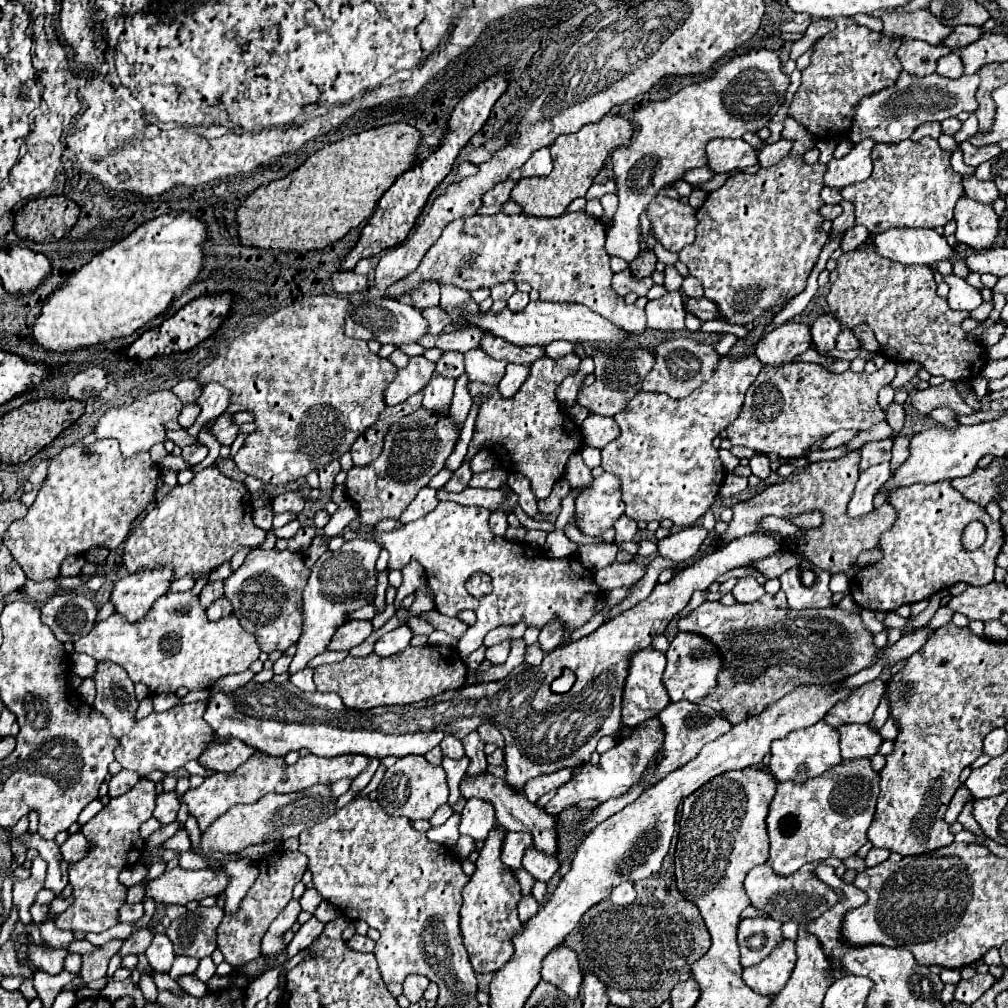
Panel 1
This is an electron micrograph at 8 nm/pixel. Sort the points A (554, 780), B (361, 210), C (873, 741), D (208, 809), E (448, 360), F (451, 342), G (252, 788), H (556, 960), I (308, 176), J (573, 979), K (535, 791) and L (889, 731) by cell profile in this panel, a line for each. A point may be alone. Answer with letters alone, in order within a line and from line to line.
A K
B I
C
D G
E
F
H J
L

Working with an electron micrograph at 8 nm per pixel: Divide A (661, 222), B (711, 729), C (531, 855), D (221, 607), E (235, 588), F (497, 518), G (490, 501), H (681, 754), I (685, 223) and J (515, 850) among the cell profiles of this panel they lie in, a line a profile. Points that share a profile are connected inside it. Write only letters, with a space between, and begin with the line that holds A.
A I
B H
C
D
E
F
G
J

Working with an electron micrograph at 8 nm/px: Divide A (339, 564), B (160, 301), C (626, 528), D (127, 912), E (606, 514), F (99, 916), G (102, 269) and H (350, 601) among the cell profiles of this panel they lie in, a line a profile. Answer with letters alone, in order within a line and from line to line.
A H
B G
C
D
E
F

